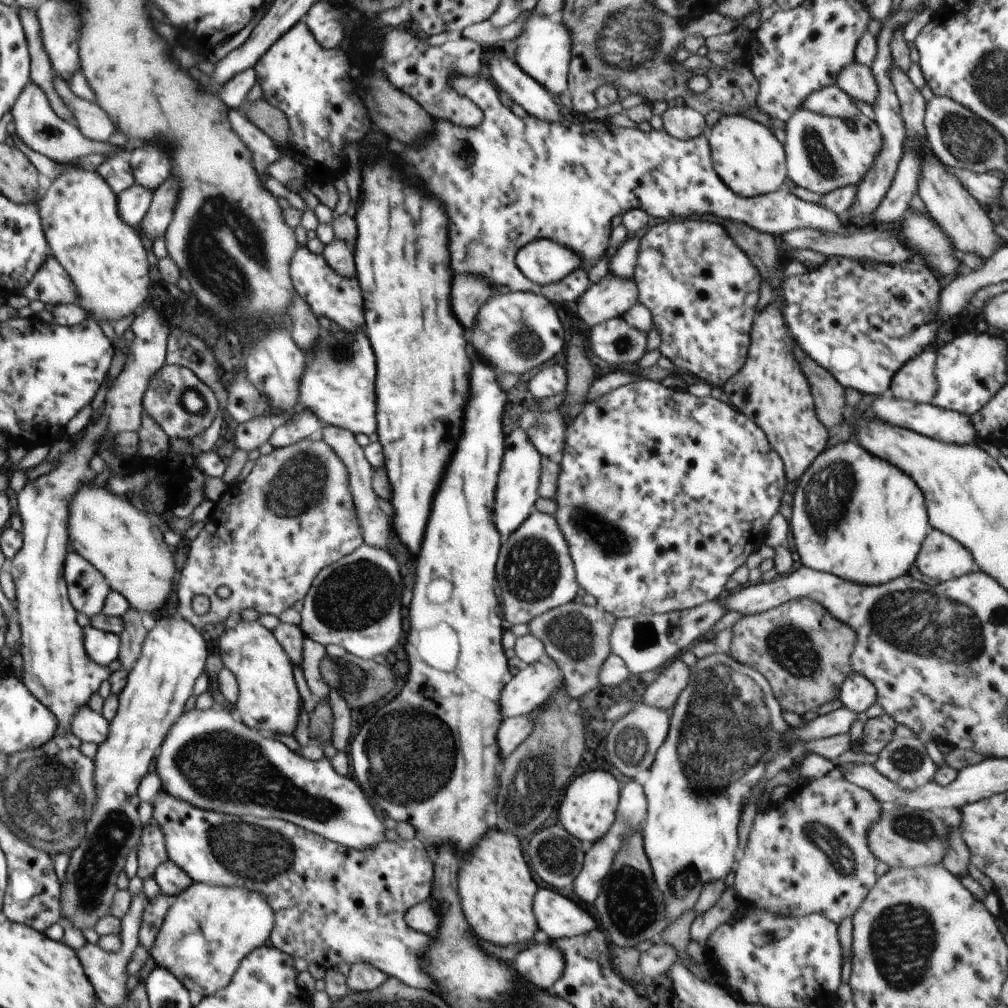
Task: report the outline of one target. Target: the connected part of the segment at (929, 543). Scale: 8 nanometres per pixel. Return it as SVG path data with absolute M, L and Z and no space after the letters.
M930 529L926 536L915 566L924 580L931 583L944 583L976 570L971 553L935 529Z

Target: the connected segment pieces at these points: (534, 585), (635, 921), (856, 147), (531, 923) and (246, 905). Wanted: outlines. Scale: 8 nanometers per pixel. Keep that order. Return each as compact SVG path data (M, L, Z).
M534 509L524 523L512 532L500 548L496 581L500 584L501 606L504 607L501 616L512 625L528 624L535 617L575 600L579 587L575 567L567 541L554 516Z
M635 831L623 839L622 847L604 878L593 906L600 917L600 924L608 930L610 940L615 946L633 948L646 940L652 943L662 942L662 932L672 921L667 920L663 897L656 887L640 831Z
M799 108L785 123L783 148L787 177L794 185L816 195L858 186L874 165L882 146L882 134L876 122L862 113L856 114L852 119L842 119Z
M490 832L488 838L480 840L480 846L468 853L462 860L457 873L457 892L461 910L471 927L471 930L488 943L506 947L511 943L520 943L524 948L530 944L532 938L539 930L534 914L532 902L538 886L535 884L530 868L524 860L521 850L521 840L514 838L512 834L504 832Z
M196 882L173 898L174 902L156 936L151 956L156 964L174 973L188 989L198 992L203 998L214 995L219 989L228 987L242 960L252 950L264 946L275 924L275 915L270 901L262 894L240 886Z

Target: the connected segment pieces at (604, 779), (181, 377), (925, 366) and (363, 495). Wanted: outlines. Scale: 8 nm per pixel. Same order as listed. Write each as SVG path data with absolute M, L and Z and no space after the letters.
M594 770L594 772L582 774L582 776L576 776L565 789L565 794L562 797L563 802L557 808L558 824L578 841L596 843L606 836L612 824L616 821L620 792L620 782L618 782L610 772L606 772L606 770Z
M165 364L152 376L152 380L143 397L143 410L171 439L187 439L200 436L208 429L218 412L220 405L214 392L188 368Z
M924 350L909 359L893 377L890 395L912 403L930 403L937 392L936 356L934 350Z
M326 425L323 428L323 433L323 442L326 442L334 450L349 473L349 488L351 489L363 543L370 547L386 549L390 544L390 530L392 530L392 534L394 534L394 530L391 518L384 514L382 508L378 506L379 497L373 490L375 470L365 458L363 449L356 442L355 435L352 432Z

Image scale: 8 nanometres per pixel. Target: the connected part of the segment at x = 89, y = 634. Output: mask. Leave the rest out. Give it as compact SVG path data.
M88 626L84 628L84 648L95 664L109 666L119 659L122 640L116 634Z

